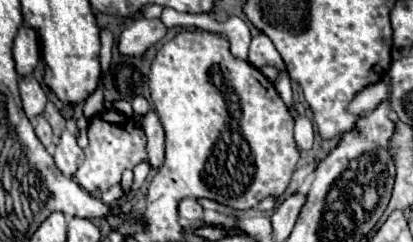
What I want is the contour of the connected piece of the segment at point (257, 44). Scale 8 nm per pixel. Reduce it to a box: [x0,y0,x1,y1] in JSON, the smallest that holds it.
[248,34,284,70]

